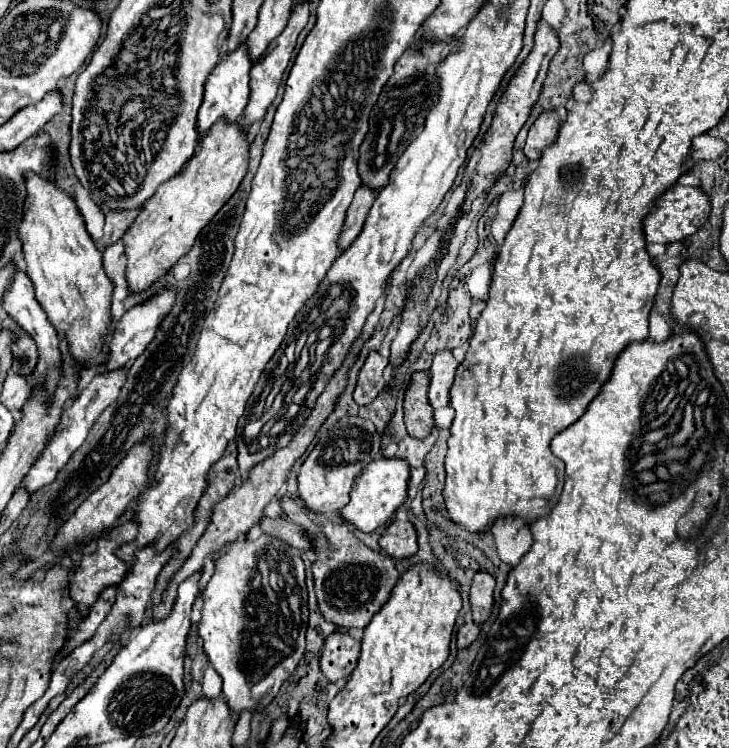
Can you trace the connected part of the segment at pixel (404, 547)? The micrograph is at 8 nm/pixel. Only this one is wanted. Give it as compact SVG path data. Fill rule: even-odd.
M395 519L379 539L379 545L385 549L387 555L395 559L413 557L417 553L417 533L413 523Z

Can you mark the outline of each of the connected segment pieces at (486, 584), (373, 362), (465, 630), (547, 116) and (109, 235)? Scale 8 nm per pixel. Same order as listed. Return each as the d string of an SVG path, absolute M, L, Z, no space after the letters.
M477 571L473 577L473 585L471 585L471 609L473 609L473 621L477 625L487 623L487 619L493 613L495 607L495 599L493 599L493 589L495 589L495 579L493 575L485 573L485 571Z
M371 351L365 365L359 371L357 377L357 387L353 393L353 399L357 401L357 405L367 405L371 403L377 393L385 387L385 379L383 379L383 369L387 367L389 359L381 357L377 351Z
M467 621L457 633L457 647L467 649L479 637L479 627L473 621Z
M547 111L547 113L539 115L539 119L529 129L527 143L523 149L529 161L537 161L543 155L543 151L547 147L551 147L553 141L557 141L559 127L561 127L561 121L555 111Z
M143 207L137 209L121 209L121 211L111 211L105 215L105 227L103 227L103 239L101 243L107 247L115 241L119 241L125 231L133 225L133 221L137 219L137 213L141 213Z

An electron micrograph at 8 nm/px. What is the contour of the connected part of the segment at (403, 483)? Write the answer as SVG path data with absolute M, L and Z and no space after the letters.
M379 457L373 459L361 473L355 477L353 489L351 489L351 501L343 509L343 519L351 521L361 531L375 531L377 527L385 525L397 507L401 507L407 501L409 491L409 463L397 457Z

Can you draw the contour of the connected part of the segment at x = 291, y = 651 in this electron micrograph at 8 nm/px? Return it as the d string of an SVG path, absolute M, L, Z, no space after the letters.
M261 535L255 541L239 539L227 547L227 551L215 559L215 571L203 589L205 607L199 621L199 637L213 669L223 679L223 695L229 709L237 715L243 711L263 711L281 691L283 683L297 669L305 653L305 633L309 623L307 589L305 589L305 565L299 555L291 553L283 541Z

